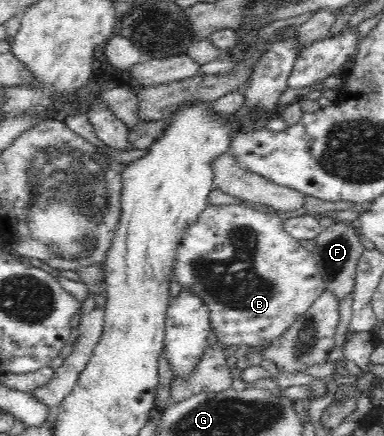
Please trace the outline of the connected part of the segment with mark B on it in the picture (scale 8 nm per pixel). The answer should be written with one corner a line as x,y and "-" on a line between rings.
210,204
198,215
196,223
183,231
171,279
204,302
210,310
210,330
224,348
248,345
255,353
261,353
268,340
277,338
296,323
327,290
312,253
288,234
284,223
285,217
275,211
262,213
244,204

